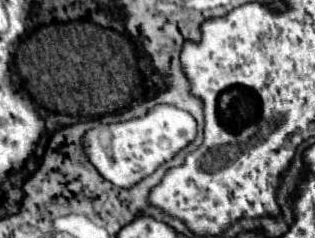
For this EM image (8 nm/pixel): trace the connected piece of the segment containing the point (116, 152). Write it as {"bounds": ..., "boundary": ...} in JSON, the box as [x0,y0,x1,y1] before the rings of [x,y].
{"bounds":[85,104,197,188],"boundary":[[[171,104],[153,106],[145,116],[111,124],[111,136],[107,128],[93,128],[85,132],[85,156],[97,168],[97,172],[115,186],[127,188],[141,178],[153,174],[153,170],[171,160],[181,148],[185,148],[197,134],[195,118]]]}

